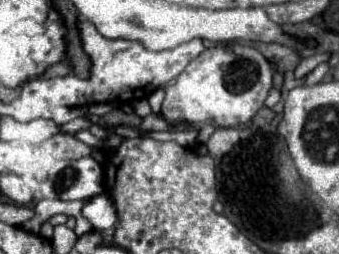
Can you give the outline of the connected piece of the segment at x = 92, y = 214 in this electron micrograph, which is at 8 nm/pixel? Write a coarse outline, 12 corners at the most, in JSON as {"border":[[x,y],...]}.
{"border":[[106,194],[86,202],[82,214],[94,230],[116,224],[116,208]]}

